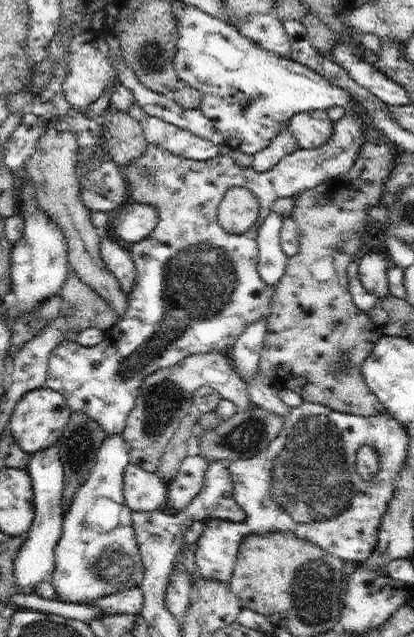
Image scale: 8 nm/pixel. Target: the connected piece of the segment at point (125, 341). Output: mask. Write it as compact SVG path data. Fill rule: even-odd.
M346 112L345 116L334 122L334 132L328 142L322 145L320 148L302 149L298 148L294 152L287 154L280 162L276 163L276 166L272 166L268 172L256 172L252 166L240 167L236 165L235 160L231 154L222 154L209 158L208 160L192 160L192 158L184 158L184 156L176 156L168 150L162 150L154 144L148 144L146 152L140 156L140 158L134 158L128 166L123 169L124 177L128 181L131 192L129 193L129 202L150 203L150 205L158 209L159 224L155 230L150 234L150 237L141 242L134 243L130 255L134 265L136 266L137 277L136 285L129 295L129 306L126 310L126 314L122 316L118 322L114 323L112 327L105 331L105 339L98 345L94 346L82 346L76 339L62 339L56 348L50 353L48 375L45 382L45 386L60 392L62 396L68 401L68 406L72 413L84 412L90 420L98 422L102 426L102 430L107 432L108 435L121 435L126 426L126 421L130 412L132 412L134 405L136 404L136 397L139 395L139 388L141 382L146 379L150 374L156 373L161 369L168 369L172 366L181 364L188 355L200 355L206 354L206 352L214 352L214 350L228 352L230 347L238 340L238 337L250 324L254 324L256 320L260 318L267 318L268 314L272 311L273 297L276 295L275 286L269 286L266 281L262 280L257 270L259 264L259 247L258 247L258 232L259 227L262 225L264 219L272 212L272 204L276 202L277 198L292 198L296 193L302 190L308 189L308 187L316 187L316 185L328 180L329 178L342 175L346 171L352 169L356 157L358 157L358 151L364 143L364 127L363 119L361 117L355 117L350 112ZM232 186L246 187L256 195L259 204L259 215L257 216L254 225L248 228L247 232L243 234L229 234L225 232L218 223L216 218L216 209L218 204L222 200L222 197L226 194L226 191Z

